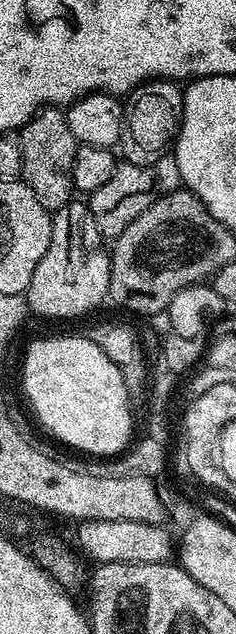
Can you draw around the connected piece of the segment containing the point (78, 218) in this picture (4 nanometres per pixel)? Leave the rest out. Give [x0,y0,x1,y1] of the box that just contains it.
[26,201,111,320]

